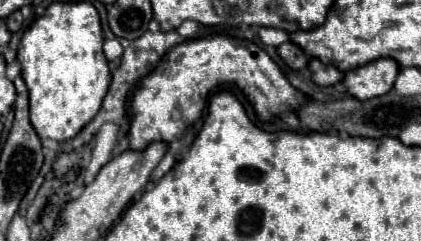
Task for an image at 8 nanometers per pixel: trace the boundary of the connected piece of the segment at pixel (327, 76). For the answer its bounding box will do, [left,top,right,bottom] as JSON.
[309,58,343,86]

